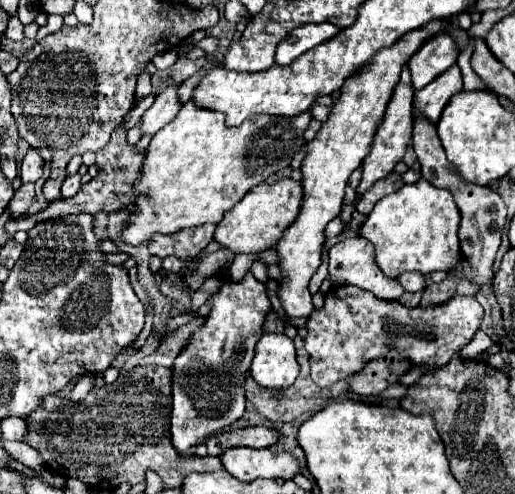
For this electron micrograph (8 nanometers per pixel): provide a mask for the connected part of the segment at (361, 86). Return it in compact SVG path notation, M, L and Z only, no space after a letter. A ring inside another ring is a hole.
M434 20L428 22L422 28L416 28L408 34L404 34L398 42L394 42L388 48L378 50L366 66L360 66L356 74L346 78L344 86L340 88L338 102L330 108L328 120L322 122L322 128L318 130L316 138L306 144L306 154L302 160L302 206L296 222L292 222L282 238L276 244L278 252L278 266L282 278L278 280L278 298L282 302L282 308L288 316L310 316L312 296L308 292L308 282L316 268L322 262L322 246L326 242L324 230L330 220L334 220L342 210L344 200L344 188L348 182L348 176L362 166L364 158L370 152L372 138L384 118L386 106L390 102L392 90L396 88L396 82L400 78L402 66L412 58L412 54L430 38L446 32L444 30L446 20Z

